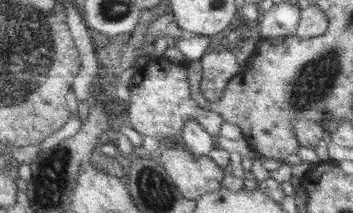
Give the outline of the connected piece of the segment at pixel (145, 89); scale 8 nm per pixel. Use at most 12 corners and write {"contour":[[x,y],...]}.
{"contour":[[184,62],[135,68],[130,107],[139,134],[175,142],[188,120],[212,137],[221,115],[190,95]]}

